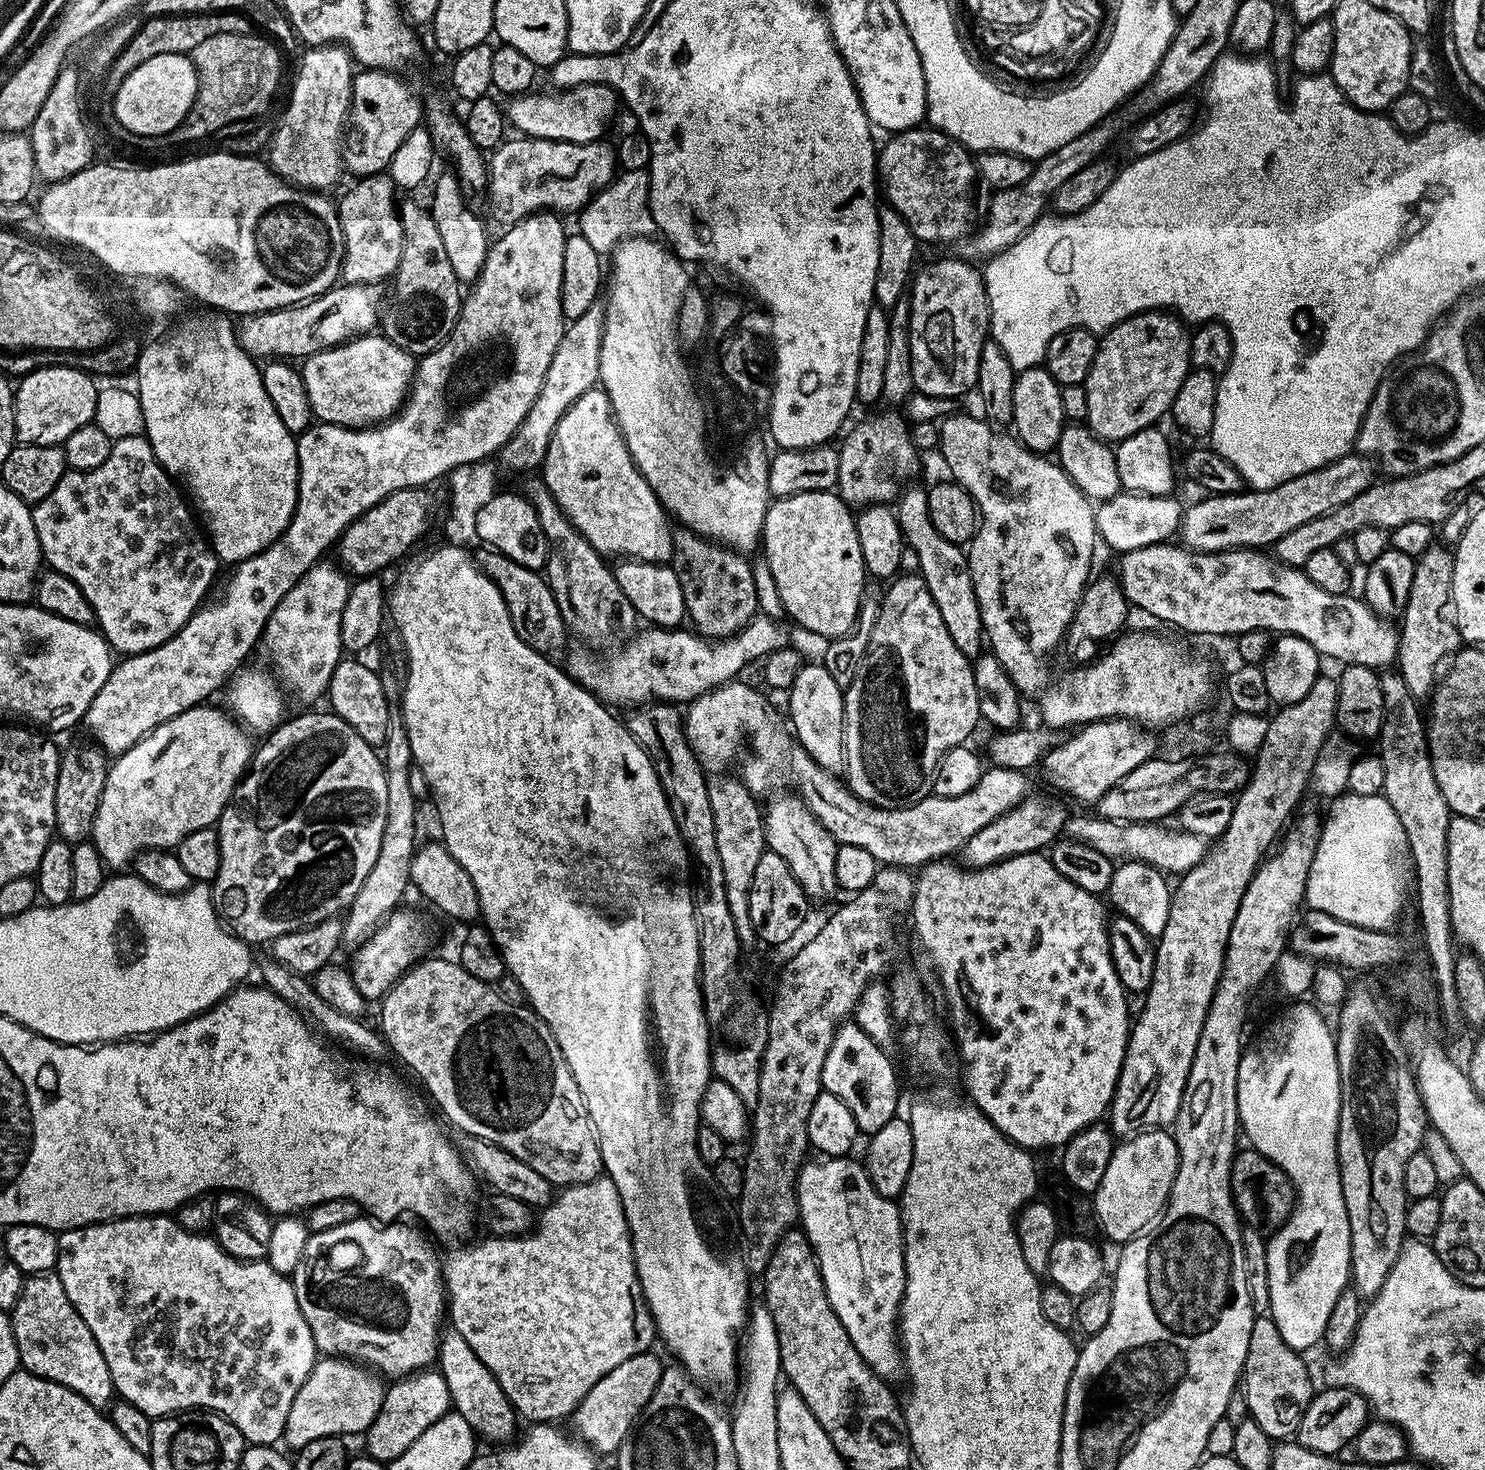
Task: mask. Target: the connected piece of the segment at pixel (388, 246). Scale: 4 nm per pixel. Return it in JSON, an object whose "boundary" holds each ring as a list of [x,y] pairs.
{"boundary":[[[365,176],[355,181],[356,185],[338,200],[342,238],[344,239],[344,261],[340,275],[345,284],[374,284],[395,277],[400,259],[404,235],[398,207],[398,189],[391,176]]]}

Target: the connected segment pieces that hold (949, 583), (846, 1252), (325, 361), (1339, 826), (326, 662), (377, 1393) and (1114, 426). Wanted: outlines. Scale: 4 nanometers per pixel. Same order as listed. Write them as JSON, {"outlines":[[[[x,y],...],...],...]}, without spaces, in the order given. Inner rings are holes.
{"outlines":[[[[905,487],[894,504],[894,511],[900,529],[904,535],[905,545],[916,555],[918,574],[926,582],[930,590],[930,598],[934,598],[934,606],[938,606],[938,614],[942,614],[942,623],[950,634],[954,646],[962,650],[969,658],[976,658],[985,651],[986,637],[982,610],[978,606],[978,594],[974,594],[974,578],[968,565],[965,549],[954,542],[946,542],[938,530],[934,530],[934,522],[930,522],[930,506],[928,505],[928,488]]],[[[848,1156],[816,1158],[805,1163],[796,1179],[796,1201],[800,1207],[799,1227],[816,1253],[822,1282],[830,1298],[838,1322],[846,1326],[854,1350],[862,1354],[866,1366],[885,1382],[892,1382],[902,1372],[902,1349],[898,1343],[900,1303],[904,1297],[906,1266],[904,1265],[904,1223],[900,1220],[900,1205],[893,1197],[884,1196],[870,1177],[863,1163]]],[[[365,334],[356,337],[354,340],[348,340],[344,344],[339,344],[333,348],[322,350],[318,354],[307,357],[303,361],[302,371],[304,373],[304,381],[306,382],[306,395],[310,397],[310,406],[312,407],[313,417],[321,424],[337,424],[343,428],[371,428],[373,424],[379,424],[385,420],[391,420],[397,412],[400,411],[407,395],[408,389],[412,387],[412,377],[415,373],[417,361],[406,350],[402,350],[398,346],[394,346],[394,342],[388,339],[387,335]]],[[[1348,792],[1331,801],[1332,809],[1322,820],[1320,839],[1316,842],[1314,862],[1310,866],[1310,874],[1306,878],[1305,901],[1324,900],[1323,911],[1329,912],[1342,922],[1350,922],[1363,928],[1379,928],[1388,930],[1400,916],[1404,908],[1404,899],[1410,896],[1410,877],[1413,875],[1406,834],[1402,830],[1402,822],[1398,822],[1398,814],[1394,814],[1394,806],[1386,802],[1381,794],[1378,796],[1359,796]]],[[[321,562],[306,570],[286,598],[274,606],[274,614],[270,614],[262,633],[262,649],[277,681],[308,706],[315,705],[312,703],[327,693],[334,666],[345,655],[342,610],[346,610],[350,580],[343,567],[333,564]]],[[[351,1358],[317,1359],[306,1382],[302,1382],[302,1390],[294,1394],[294,1406],[290,1406],[290,1418],[286,1418],[283,1443],[288,1443],[292,1450],[299,1450],[314,1442],[314,1438],[344,1438],[347,1432],[367,1433],[382,1406],[384,1390],[379,1375]]],[[[1167,310],[1139,312],[1115,324],[1099,341],[1094,366],[1084,380],[1088,429],[1100,440],[1122,441],[1169,415],[1178,386],[1192,368],[1190,332]]]]}

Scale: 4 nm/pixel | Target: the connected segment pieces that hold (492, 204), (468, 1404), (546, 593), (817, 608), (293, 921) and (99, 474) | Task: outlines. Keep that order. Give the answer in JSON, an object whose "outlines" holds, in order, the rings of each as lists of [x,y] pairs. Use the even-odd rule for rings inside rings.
{"outlines":[[[[531,138],[505,139],[491,153],[488,160],[488,194],[486,208],[492,211],[492,220],[499,226],[511,226],[537,212],[572,212],[584,208],[596,193],[603,191],[618,172],[616,153],[611,143],[575,144],[557,140],[533,140]]],[[[451,1324],[445,1325],[439,1333],[436,1364],[450,1392],[452,1408],[465,1418],[477,1437],[483,1441],[486,1439],[494,1442],[493,1444],[507,1443],[518,1423],[515,1408],[506,1398],[497,1379],[474,1354],[474,1350],[470,1349],[470,1344],[458,1333],[457,1328]]],[[[480,546],[477,549],[474,552],[474,559],[498,586],[518,638],[522,638],[526,646],[549,658],[555,657],[555,652],[563,653],[565,651],[564,636],[566,637],[564,619],[545,577],[540,572],[521,566],[519,562],[514,562],[514,558],[506,558],[506,554],[496,552],[490,547]]],[[[835,491],[773,499],[764,519],[762,556],[774,574],[789,617],[792,615],[806,631],[825,638],[853,631],[864,600],[866,573],[853,509]]],[[[304,711],[308,712],[294,717],[293,720],[285,719],[280,727],[273,728],[267,733],[268,744],[262,745],[261,748],[259,745],[255,749],[248,771],[236,785],[230,802],[222,810],[215,825],[218,846],[222,846],[222,866],[218,866],[216,879],[210,884],[212,904],[232,935],[239,936],[249,946],[267,945],[282,934],[297,932],[320,924],[323,920],[339,917],[358,894],[362,882],[366,882],[366,874],[370,874],[370,869],[378,859],[378,850],[382,847],[382,830],[386,826],[386,774],[383,759],[378,755],[377,749],[366,742],[366,738],[358,735],[358,730],[354,730],[354,726],[342,722],[342,718],[338,718],[335,712]]],[[[138,435],[115,441],[110,450],[110,458],[106,458],[106,462],[102,462],[102,466],[94,466],[94,470],[86,470],[85,472],[71,470],[65,472],[64,477],[58,482],[58,486],[54,486],[54,490],[50,490],[50,494],[46,494],[46,498],[39,500],[32,508],[34,530],[38,534],[40,550],[47,567],[53,572],[66,574],[66,578],[70,578],[70,582],[74,582],[78,586],[78,590],[82,590],[82,594],[86,594],[86,602],[90,602],[96,615],[98,631],[108,641],[108,646],[113,653],[136,656],[139,652],[162,646],[162,642],[175,636],[176,631],[193,616],[197,608],[201,607],[203,600],[200,599],[207,594],[208,587],[211,586],[212,579],[216,576],[216,567],[218,567],[216,553],[213,552],[211,543],[206,539],[189,501],[185,497],[184,501],[180,497],[179,491],[181,492],[181,489],[178,487],[177,481],[173,480],[168,471],[160,465],[150,442],[143,435]]]]}

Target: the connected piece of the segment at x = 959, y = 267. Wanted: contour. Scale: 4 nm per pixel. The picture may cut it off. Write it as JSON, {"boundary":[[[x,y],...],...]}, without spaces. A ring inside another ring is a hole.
{"boundary":[[[967,259],[936,260],[913,275],[910,295],[910,354],[915,391],[926,396],[960,398],[963,392],[971,393],[978,378],[978,358],[982,358],[982,346],[990,338],[992,311],[988,308],[988,291],[984,285],[984,273]]]}

